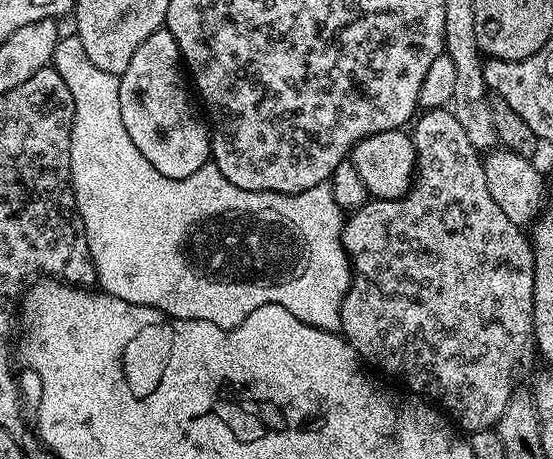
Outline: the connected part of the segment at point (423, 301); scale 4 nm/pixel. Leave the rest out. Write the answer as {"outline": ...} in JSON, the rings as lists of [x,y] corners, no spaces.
{"outline":[[[447,108],[423,110],[414,126],[415,130],[410,131],[415,145],[415,181],[411,191],[403,198],[368,200],[343,223],[343,251],[351,260],[352,275],[351,286],[345,292],[341,304],[339,330],[368,367],[374,368],[380,375],[388,374],[383,375],[388,379],[400,378],[404,382],[402,385],[410,393],[438,407],[460,431],[489,430],[498,427],[501,412],[505,412],[509,400],[516,393],[515,373],[519,369],[529,369],[531,361],[536,361],[537,358],[533,324],[535,254],[531,251],[528,235],[520,226],[513,224],[513,220],[509,220],[509,216],[501,212],[501,204],[497,204],[497,200],[489,196],[483,158],[480,151],[473,148],[469,136],[465,136],[465,128],[457,124],[457,116],[453,116]]]}

